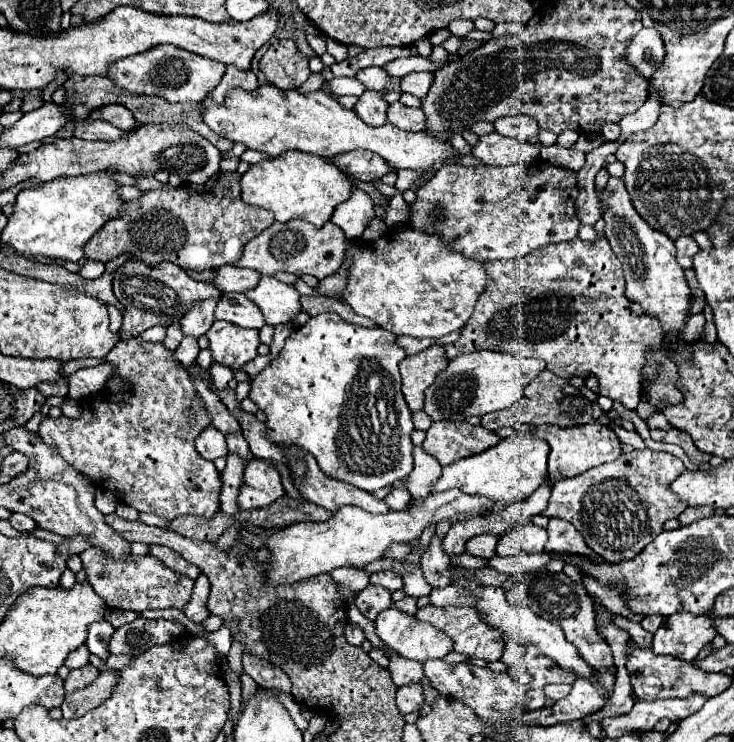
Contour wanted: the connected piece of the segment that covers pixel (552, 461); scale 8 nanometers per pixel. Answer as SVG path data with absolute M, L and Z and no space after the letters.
M587 423L579 427L557 427L557 425L515 425L517 433L535 433L543 437L551 445L549 453L549 475L551 481L559 481L563 477L573 477L579 473L585 473L591 467L599 467L603 463L615 461L623 451L621 443L615 437L615 431L611 427L605 427L601 423Z

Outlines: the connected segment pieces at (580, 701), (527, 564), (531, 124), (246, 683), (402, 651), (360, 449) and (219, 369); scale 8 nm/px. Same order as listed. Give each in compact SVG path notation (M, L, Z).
M577 679L573 683L573 691L555 701L545 705L543 709L529 711L521 717L521 721L533 723L533 725L555 725L563 721L583 719L587 715L593 715L605 707L607 699L591 685L589 679Z
M547 553L521 555L521 557L509 557L509 559L495 555L495 557L491 557L487 561L487 565L491 569L499 571L499 573L511 573L511 575L515 575L515 573L527 573L527 571L533 571L533 569L541 569L541 567L545 567L545 563L549 559L557 559L557 557L555 555L547 555Z
M515 115L515 117L501 117L495 123L495 131L505 137L515 137L515 139L531 139L537 135L539 125L533 117L527 115Z
M246 673L241 675L240 680L242 683L241 703L244 704L245 701L257 691L258 685Z
M389 607L383 613L379 613L379 617L375 619L375 625L377 625L377 635L381 637L381 641L405 659L423 663L427 659L445 657L447 653L453 651L453 641L441 629L433 627L431 623L419 623L415 617L411 617L403 611L397 611L395 607Z
M319 313L315 317L311 317L305 325L297 327L285 341L285 347L281 349L279 357L275 357L271 361L271 365L267 365L251 383L251 393L249 393L249 399L253 399L257 403L257 407L267 415L267 437L271 441L275 441L277 445L283 445L283 447L289 447L289 445L295 445L299 449L305 449L309 451L321 471L333 479L339 479L339 481L345 481L345 483L351 483L363 491L375 491L375 489L381 489L381 487L387 487L387 485L393 485L395 481L401 481L405 479L411 469L413 469L413 443L411 443L411 431L413 431L413 425L411 425L411 413L409 413L409 407L403 399L403 393L401 393L401 375L399 375L399 361L403 361L407 357L407 353L403 349L399 349L399 345L395 345L395 333L383 329L383 327L361 327L361 325L353 325L353 323L345 323L339 315L335 313Z
M213 363L209 373L211 373L211 381L213 381L213 385L217 389L225 389L227 383L233 379L233 369L229 369L229 367L221 365L221 363Z

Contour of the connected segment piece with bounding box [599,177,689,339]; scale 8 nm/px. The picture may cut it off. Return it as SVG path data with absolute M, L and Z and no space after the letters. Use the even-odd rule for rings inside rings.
M609 177L607 185L605 185L605 191L611 191L611 193L605 193L605 195L599 195L599 201L601 201L601 217L605 221L605 231L603 235L607 237L613 253L617 255L617 259L621 261L621 267L623 267L623 273L625 273L625 279L627 279L627 299L633 301L633 303L639 303L647 315L651 317L657 317L665 329L665 335L669 333L677 333L677 339L679 339L679 333L683 331L685 327L685 321L689 319L687 315L687 309L689 309L689 287L687 287L687 281L685 281L685 273L681 269L681 265L675 261L675 245L673 241L647 225L647 221L643 221L643 217L635 211L633 203L631 203L631 197L627 193L627 187L625 187L625 181L623 177Z

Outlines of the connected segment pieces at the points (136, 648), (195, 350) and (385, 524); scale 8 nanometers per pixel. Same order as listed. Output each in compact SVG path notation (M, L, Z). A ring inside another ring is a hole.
M139 617L133 623L127 623L119 627L111 641L109 641L109 653L111 655L139 655L155 645L165 645L185 635L185 627L177 621L165 621L165 619L145 619Z
M183 337L181 345L175 349L175 357L177 357L177 363L181 363L181 367L191 367L199 355L199 345L197 345L197 339L195 337Z
M447 489L441 493L429 493L425 499L411 499L409 507L403 511L389 511L385 515L373 515L359 507L341 507L333 513L329 521L321 523L295 523L279 529L267 541L273 557L269 561L269 583L295 583L319 573L331 573L337 567L365 567L367 563L381 559L389 545L393 543L411 543L421 537L423 529L437 525L443 519L455 521L463 513L483 513L491 511L495 501L479 495L467 495L459 489Z

